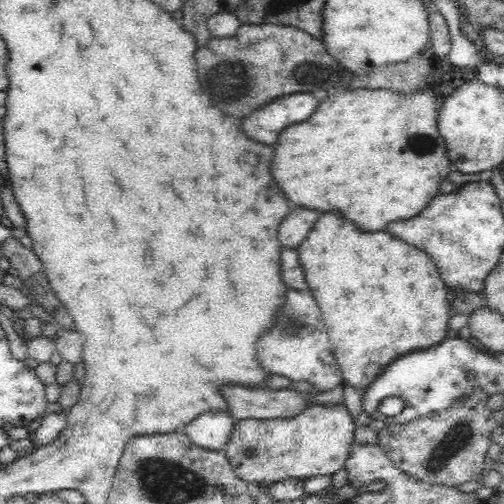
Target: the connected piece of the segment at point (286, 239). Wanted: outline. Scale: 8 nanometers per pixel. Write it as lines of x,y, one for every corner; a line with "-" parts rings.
294,208
286,220
282,220
278,228
278,238
284,248
296,249
302,240
308,236
308,232
314,228
320,212
306,210
306,208

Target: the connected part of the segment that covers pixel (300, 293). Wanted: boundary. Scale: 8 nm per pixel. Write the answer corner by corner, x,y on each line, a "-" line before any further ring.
308,288
286,290
286,304
276,318
274,328
258,342
258,361
271,374
287,376
294,382
310,383
320,392
344,384
334,347
330,345
322,311

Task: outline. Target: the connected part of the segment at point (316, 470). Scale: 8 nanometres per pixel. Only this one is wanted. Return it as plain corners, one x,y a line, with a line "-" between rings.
311,405
308,409
286,419
244,419
235,421
232,436
226,444
225,455
236,476
254,488
258,485
270,485
276,481
290,478
310,479
314,476
333,475
345,468
354,440
355,413
348,412
346,406

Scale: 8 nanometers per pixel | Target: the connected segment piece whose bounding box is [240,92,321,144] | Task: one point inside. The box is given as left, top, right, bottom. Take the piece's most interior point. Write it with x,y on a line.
264,125

